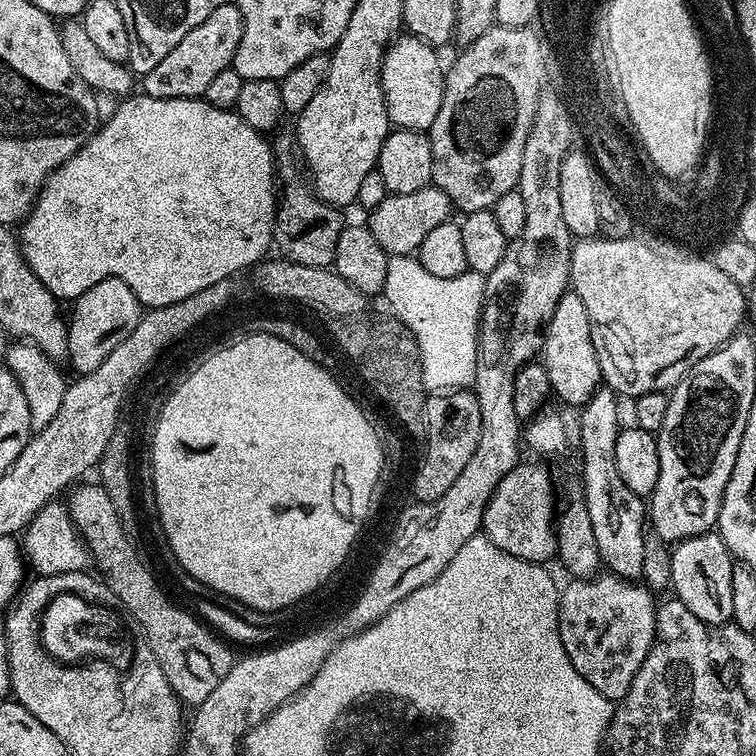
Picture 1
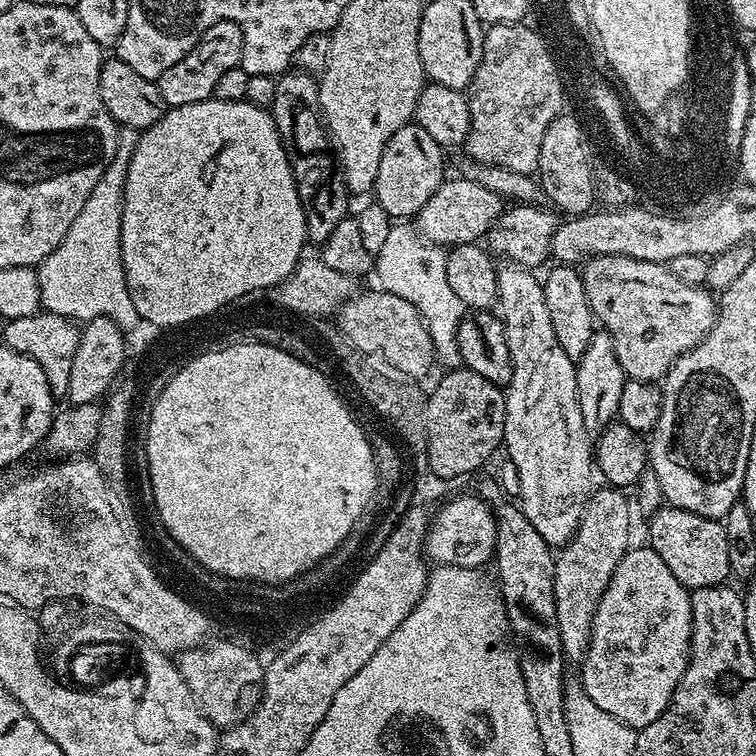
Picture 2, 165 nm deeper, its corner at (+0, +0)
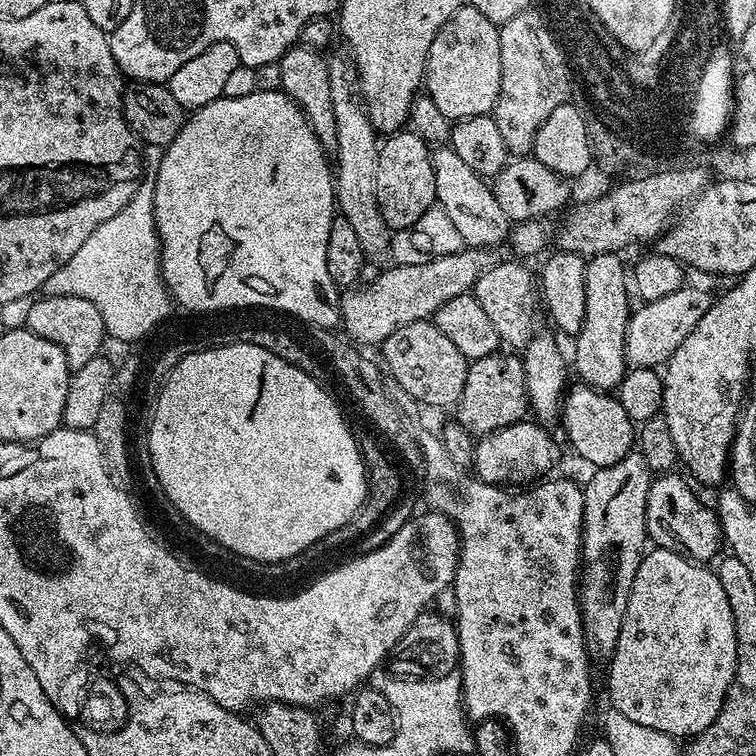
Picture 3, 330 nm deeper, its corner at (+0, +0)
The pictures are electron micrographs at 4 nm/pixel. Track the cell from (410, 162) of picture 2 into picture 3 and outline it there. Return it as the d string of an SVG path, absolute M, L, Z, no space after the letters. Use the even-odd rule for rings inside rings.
M411 130L393 132L380 144L376 167L376 197L389 228L409 228L436 204L434 166L429 145Z

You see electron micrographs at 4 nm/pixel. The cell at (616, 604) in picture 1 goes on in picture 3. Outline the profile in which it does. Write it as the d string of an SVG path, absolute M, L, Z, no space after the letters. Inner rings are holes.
M653 547L645 551L638 566L638 574L630 586L630 594L626 602L626 610L622 618L622 626L618 634L616 649L613 650L608 664L608 696L611 707L616 708L631 722L641 726L648 726L651 730L664 732L673 738L688 736L695 738L699 732L705 732L706 729L718 718L718 714L724 705L724 697L728 694L728 687L732 684L732 679L736 677L736 653L738 651L738 622L730 610L730 598L726 598L726 590L722 590L722 582L711 567L695 560L689 560L687 556L680 556L677 552L671 552L665 548Z

